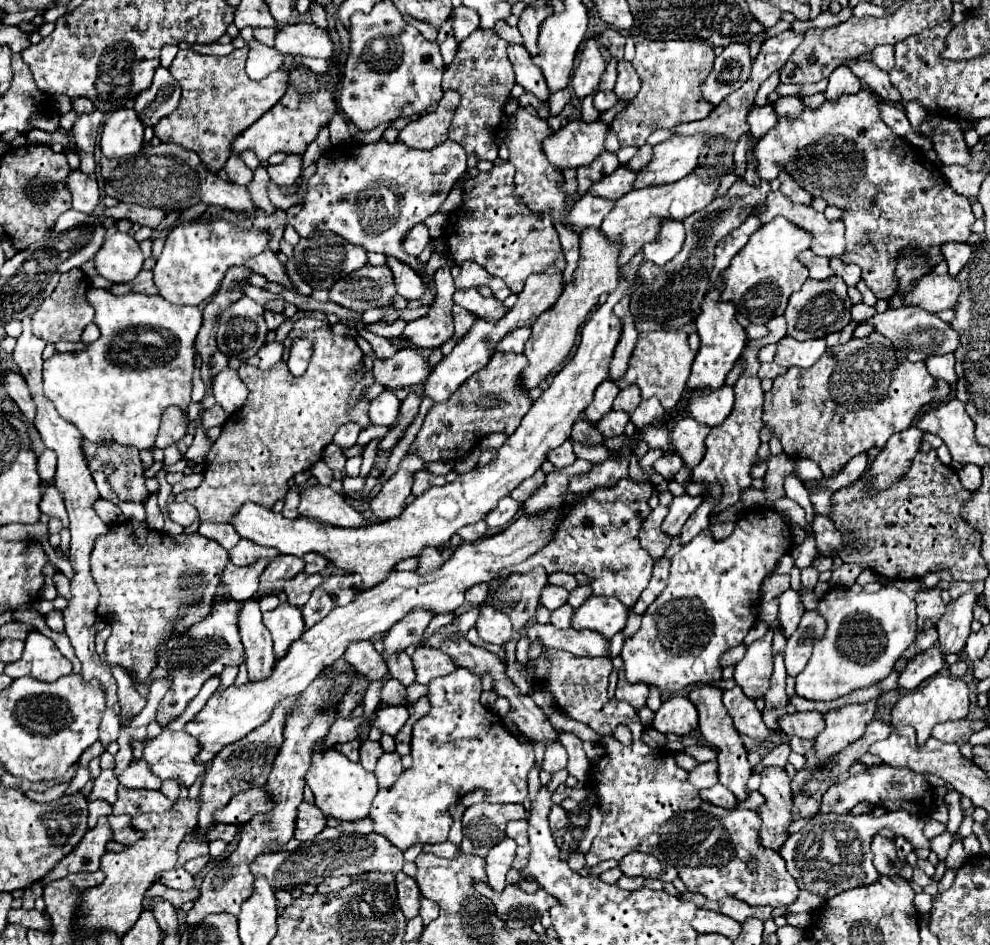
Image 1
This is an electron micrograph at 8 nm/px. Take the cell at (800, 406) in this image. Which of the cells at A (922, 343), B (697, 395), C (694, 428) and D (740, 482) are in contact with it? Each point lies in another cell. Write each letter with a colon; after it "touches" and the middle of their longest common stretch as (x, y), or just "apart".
A: touches (898, 348)
B: apart
C: apart
D: touches (762, 409)

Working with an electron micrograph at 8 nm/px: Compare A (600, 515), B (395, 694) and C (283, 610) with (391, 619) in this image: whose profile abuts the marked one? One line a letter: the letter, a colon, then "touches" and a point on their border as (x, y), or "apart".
A: touches (534, 552)
B: apart
C: touches (290, 644)

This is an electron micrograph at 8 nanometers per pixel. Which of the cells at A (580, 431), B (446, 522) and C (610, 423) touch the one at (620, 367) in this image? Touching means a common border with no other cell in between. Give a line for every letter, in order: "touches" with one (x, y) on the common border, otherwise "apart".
A: apart
B: touches (621, 332)
C: apart

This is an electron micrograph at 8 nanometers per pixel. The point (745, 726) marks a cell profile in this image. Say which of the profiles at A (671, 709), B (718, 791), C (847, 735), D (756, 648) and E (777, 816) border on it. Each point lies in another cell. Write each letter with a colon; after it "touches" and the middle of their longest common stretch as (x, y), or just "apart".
A: apart
B: apart
C: apart
D: touches (744, 694)
E: apart

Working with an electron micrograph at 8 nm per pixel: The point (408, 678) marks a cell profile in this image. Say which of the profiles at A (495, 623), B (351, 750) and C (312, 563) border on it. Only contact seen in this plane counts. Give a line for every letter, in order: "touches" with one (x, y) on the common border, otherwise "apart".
A: apart
B: apart
C: apart

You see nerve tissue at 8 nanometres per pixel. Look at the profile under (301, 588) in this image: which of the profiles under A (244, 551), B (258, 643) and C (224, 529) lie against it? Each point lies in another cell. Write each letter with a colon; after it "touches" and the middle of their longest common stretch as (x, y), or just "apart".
A: apart
B: apart
C: apart

